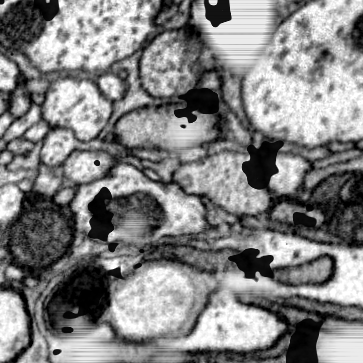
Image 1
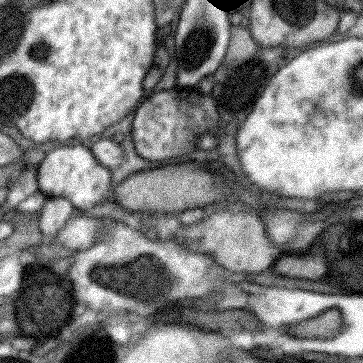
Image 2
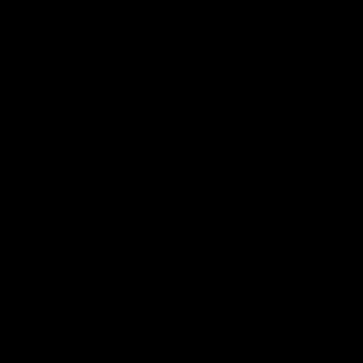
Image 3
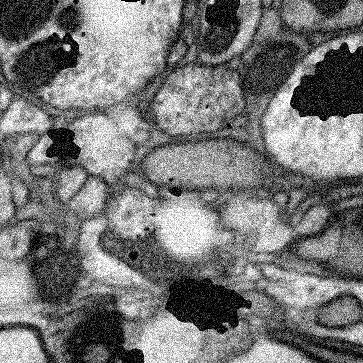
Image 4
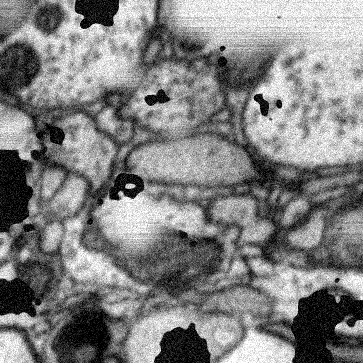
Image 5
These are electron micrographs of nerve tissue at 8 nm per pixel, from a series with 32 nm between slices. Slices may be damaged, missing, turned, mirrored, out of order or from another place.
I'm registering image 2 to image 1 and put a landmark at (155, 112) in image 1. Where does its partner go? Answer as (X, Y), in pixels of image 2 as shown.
(150, 175)

